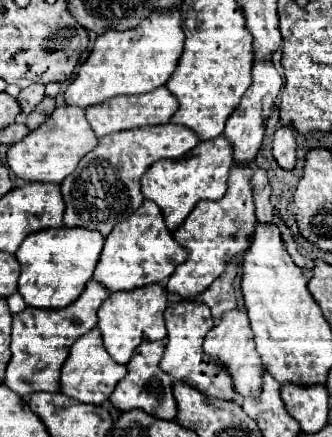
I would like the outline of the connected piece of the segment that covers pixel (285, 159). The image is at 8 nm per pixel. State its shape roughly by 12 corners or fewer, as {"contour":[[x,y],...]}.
{"contour":[[278,127],[272,155],[282,169],[296,165],[292,127]]}

